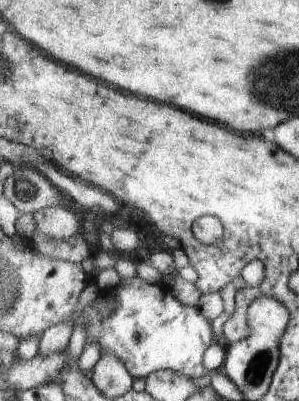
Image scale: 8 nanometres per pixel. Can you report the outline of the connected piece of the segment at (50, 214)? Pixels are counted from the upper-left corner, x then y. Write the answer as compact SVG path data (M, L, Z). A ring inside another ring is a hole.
M64 203L45 207L35 213L35 232L47 235L52 241L73 239L81 233L79 219L75 213L66 211Z

